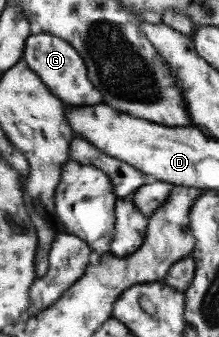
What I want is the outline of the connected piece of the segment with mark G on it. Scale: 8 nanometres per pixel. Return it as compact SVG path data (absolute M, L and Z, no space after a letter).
M50 33L32 34L28 38L23 58L34 70L46 86L66 104L74 106L90 106L102 103L101 93L86 77L84 61L70 41Z

